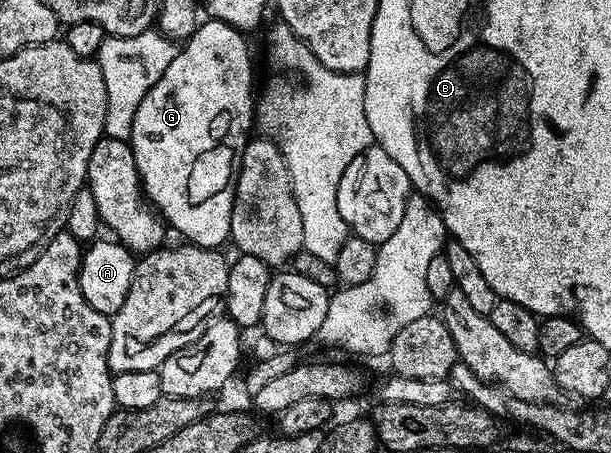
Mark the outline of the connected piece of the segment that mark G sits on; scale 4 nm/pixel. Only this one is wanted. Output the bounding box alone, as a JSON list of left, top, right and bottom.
[128,20,255,249]

